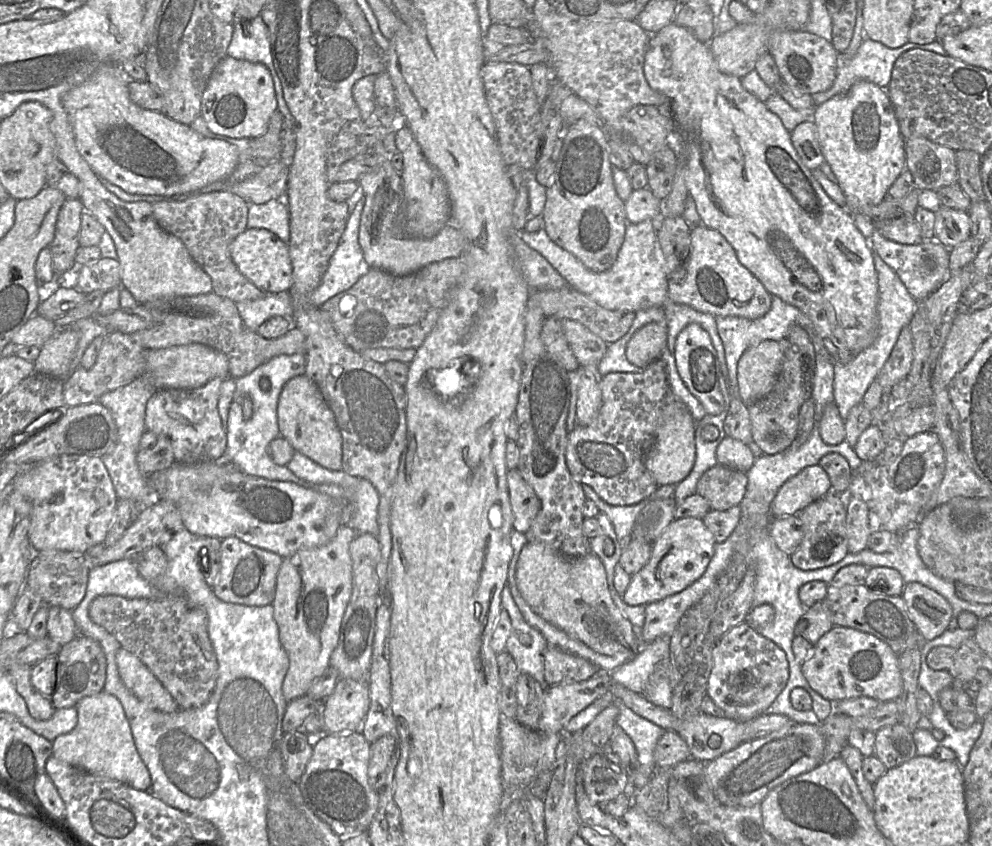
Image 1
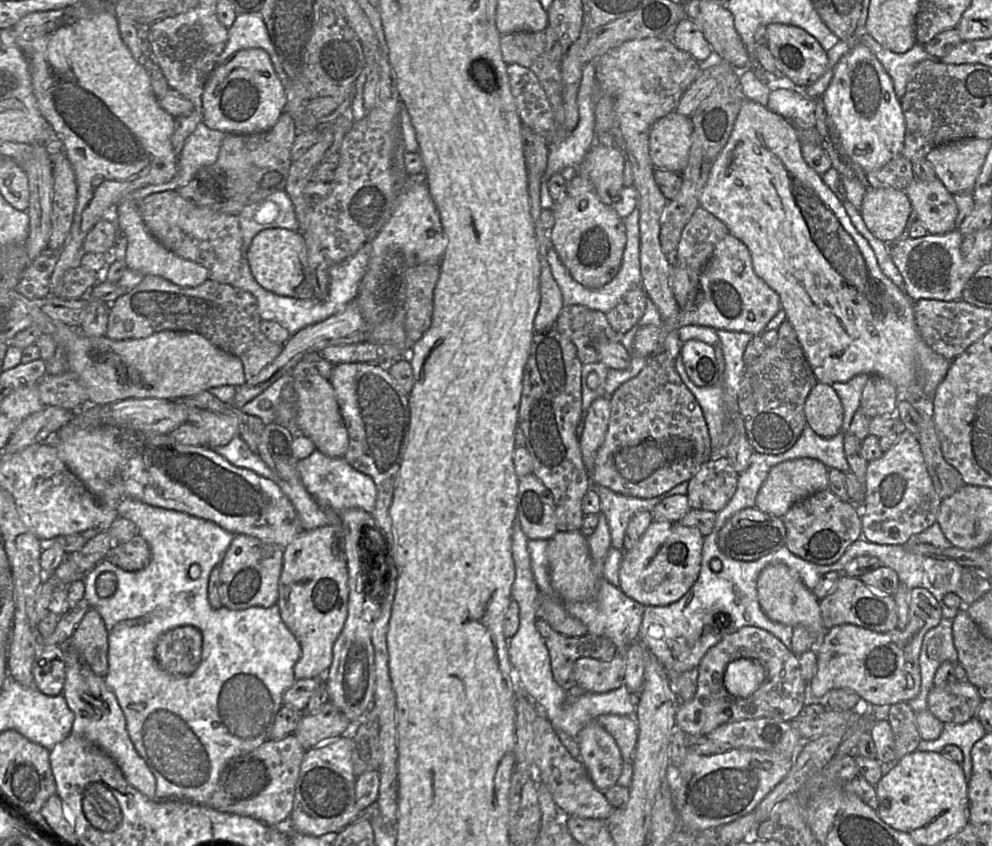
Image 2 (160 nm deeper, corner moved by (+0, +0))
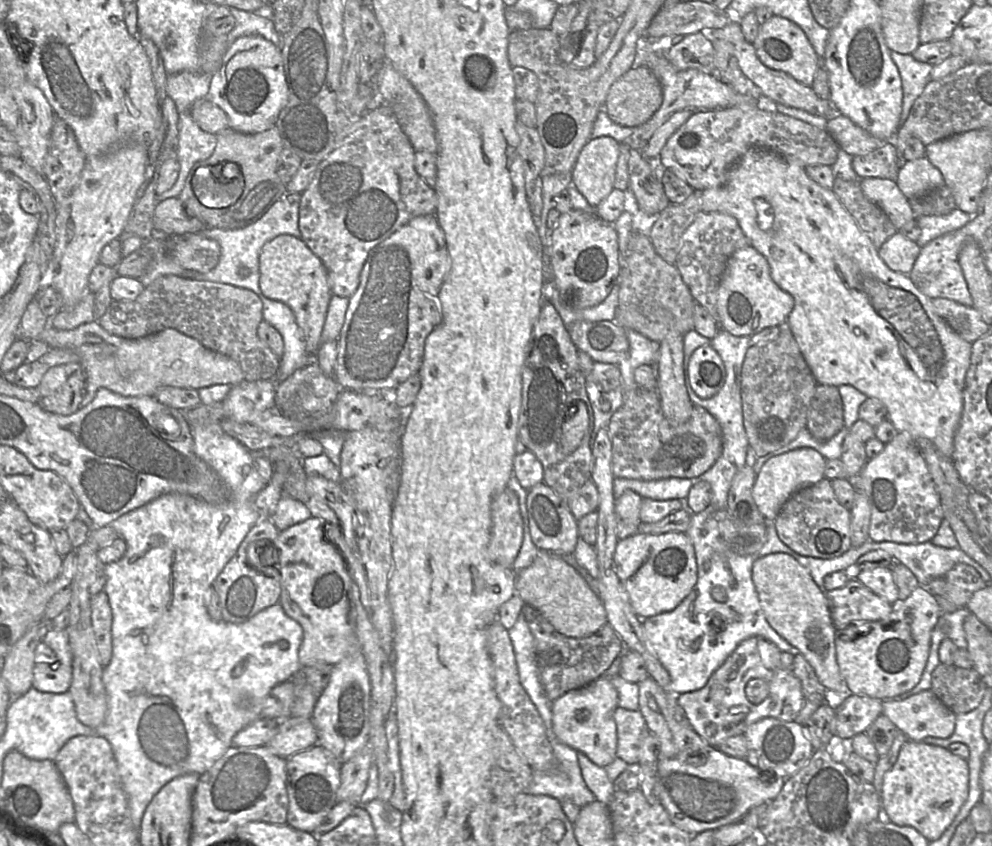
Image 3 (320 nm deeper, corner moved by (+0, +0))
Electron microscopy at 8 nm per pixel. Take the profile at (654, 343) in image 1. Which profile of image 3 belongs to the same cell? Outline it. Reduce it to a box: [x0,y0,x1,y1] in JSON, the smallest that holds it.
[717,247,794,336]

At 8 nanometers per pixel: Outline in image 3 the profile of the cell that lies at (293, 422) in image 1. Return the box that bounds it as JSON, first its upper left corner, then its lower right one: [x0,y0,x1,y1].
[259,234,332,353]

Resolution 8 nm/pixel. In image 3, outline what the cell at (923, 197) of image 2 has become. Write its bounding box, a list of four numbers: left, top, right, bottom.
[895,156,945,201]

